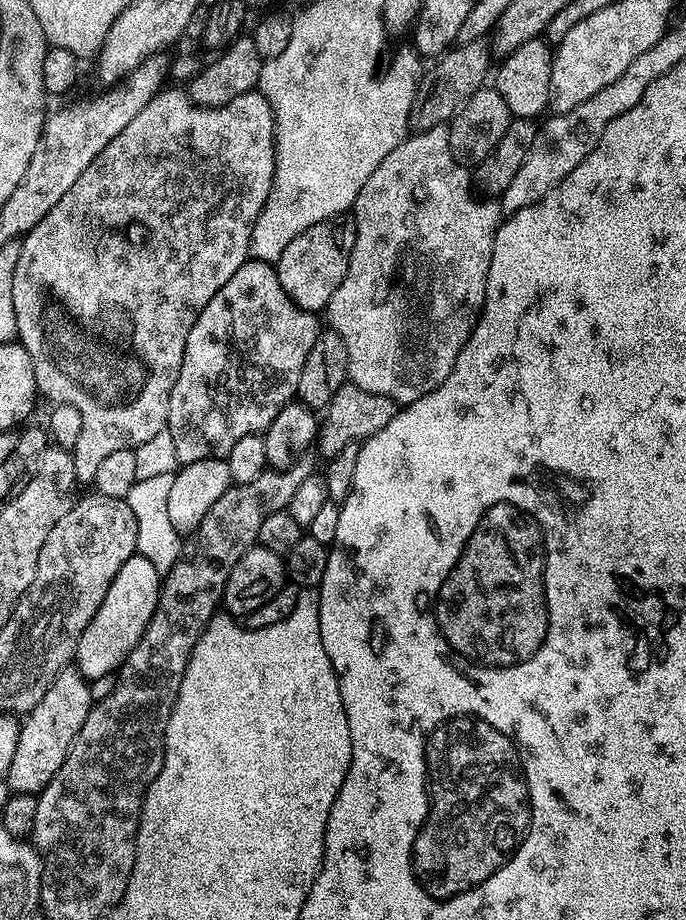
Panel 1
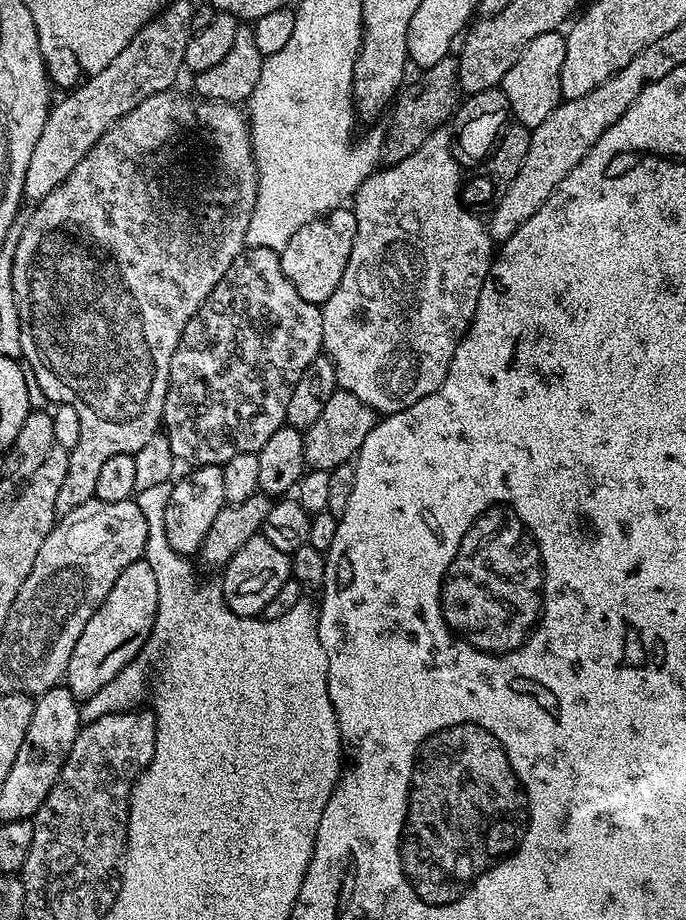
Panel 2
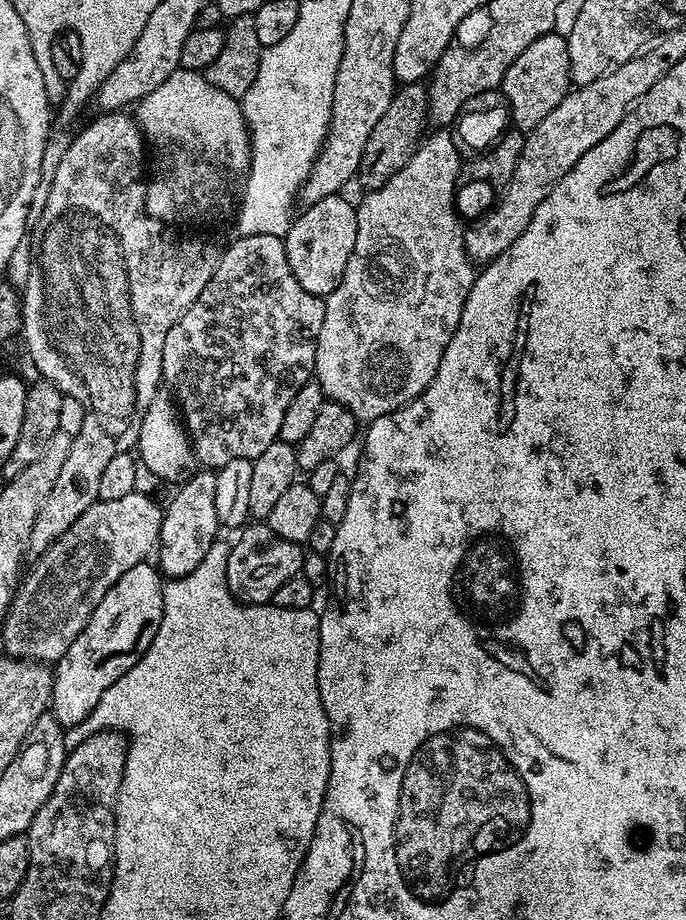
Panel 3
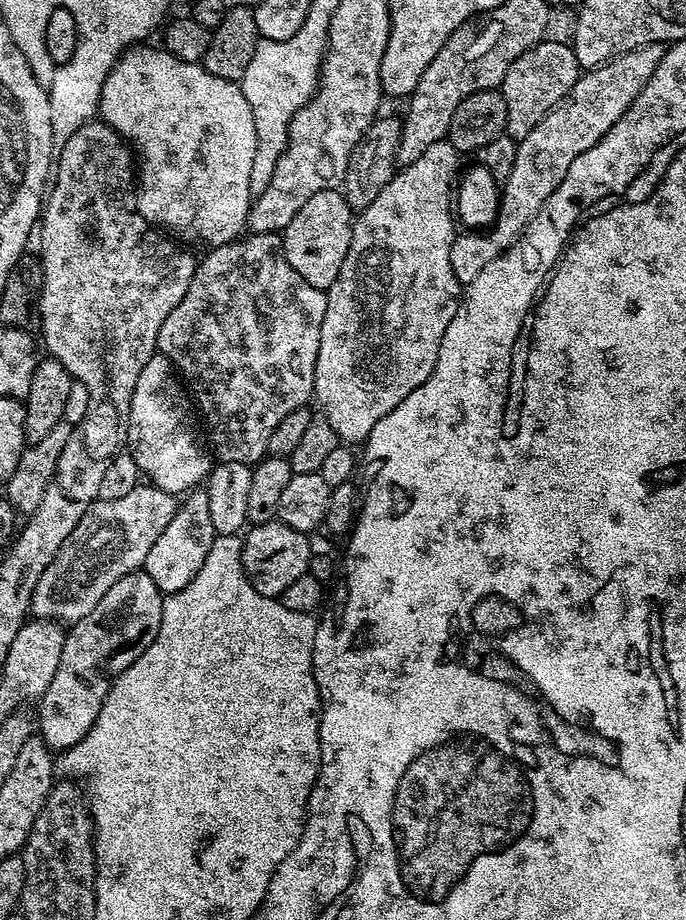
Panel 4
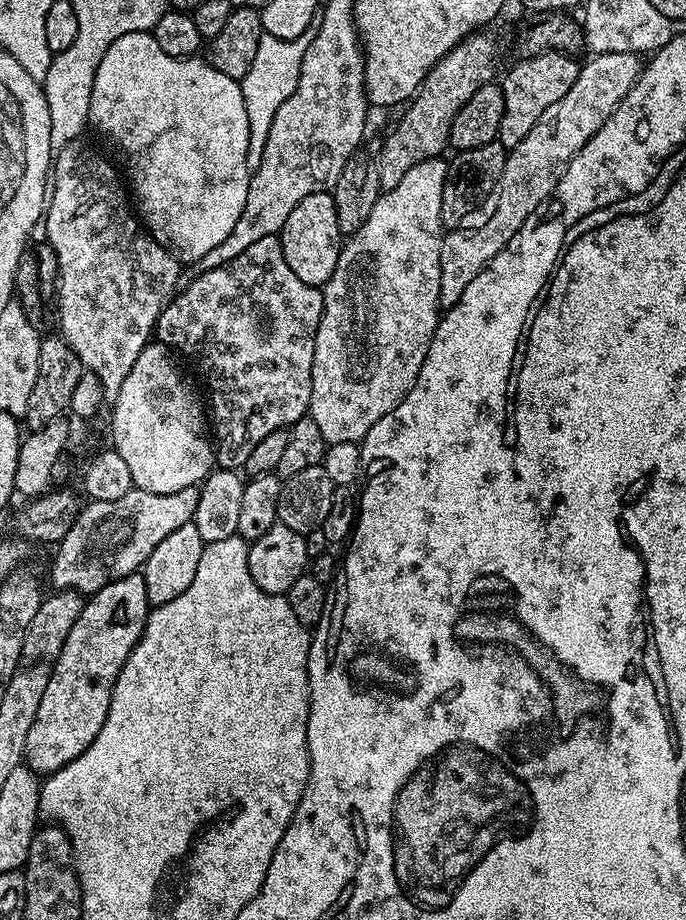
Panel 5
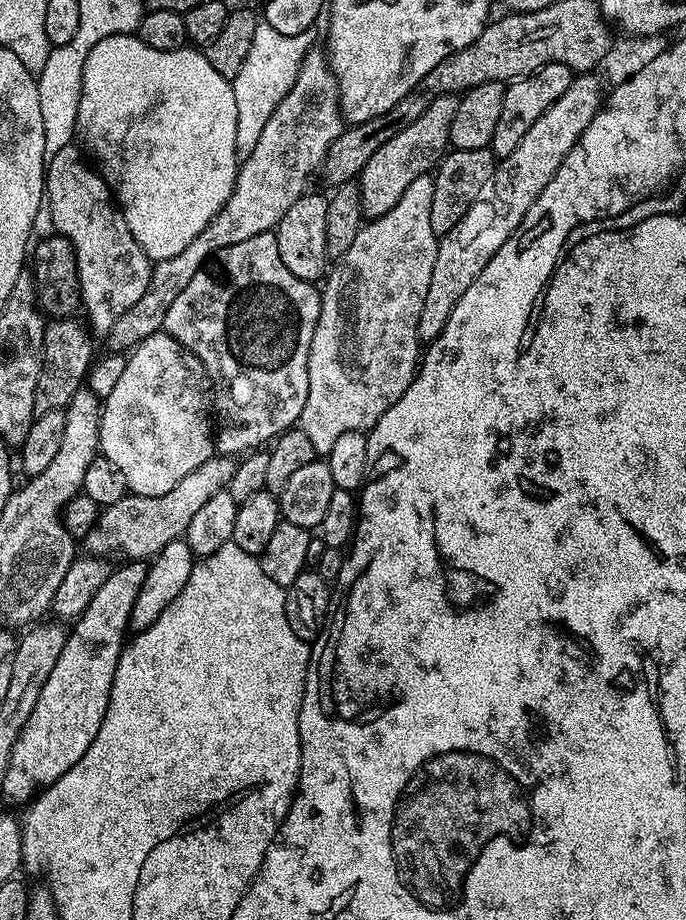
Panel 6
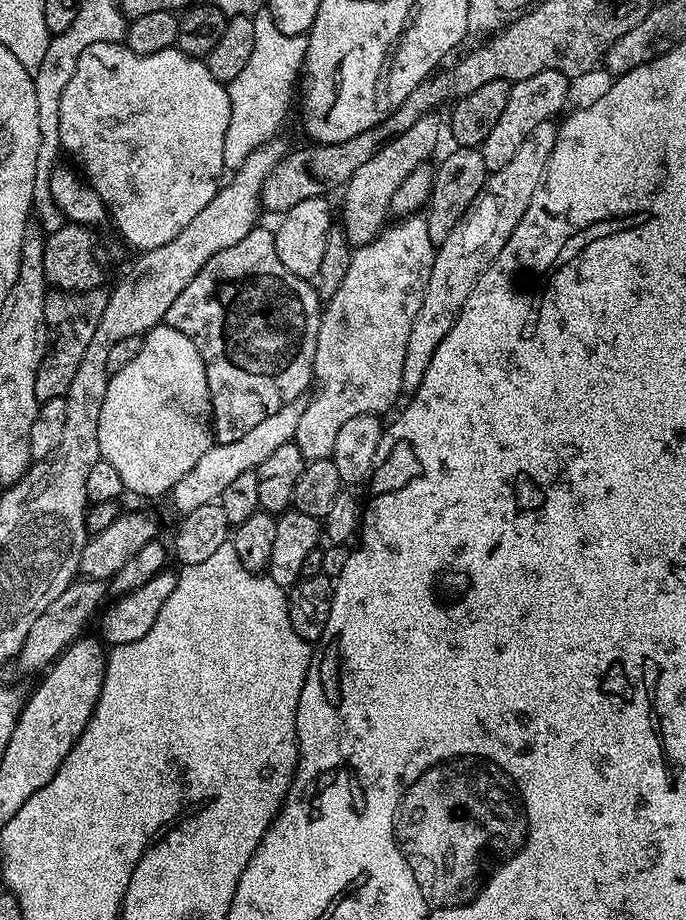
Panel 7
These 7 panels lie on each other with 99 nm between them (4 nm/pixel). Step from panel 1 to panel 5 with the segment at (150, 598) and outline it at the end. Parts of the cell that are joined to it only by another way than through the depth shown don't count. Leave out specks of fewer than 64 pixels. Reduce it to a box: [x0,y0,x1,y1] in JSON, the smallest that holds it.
[24,571,149,774]

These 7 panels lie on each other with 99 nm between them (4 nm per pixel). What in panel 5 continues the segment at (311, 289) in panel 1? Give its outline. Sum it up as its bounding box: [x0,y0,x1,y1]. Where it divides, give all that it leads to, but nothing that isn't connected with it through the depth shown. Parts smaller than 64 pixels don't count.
[278,190,342,286]

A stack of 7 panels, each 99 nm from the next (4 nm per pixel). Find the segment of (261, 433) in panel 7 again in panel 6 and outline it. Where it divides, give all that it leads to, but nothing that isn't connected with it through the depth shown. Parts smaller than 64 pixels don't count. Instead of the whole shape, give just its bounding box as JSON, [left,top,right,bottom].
[83,454,234,560]

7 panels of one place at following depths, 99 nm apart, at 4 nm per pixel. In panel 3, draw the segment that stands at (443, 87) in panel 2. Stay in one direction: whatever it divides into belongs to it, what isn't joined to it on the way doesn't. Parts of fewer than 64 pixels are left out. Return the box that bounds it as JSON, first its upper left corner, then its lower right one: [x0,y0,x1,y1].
[358,83,428,190]

